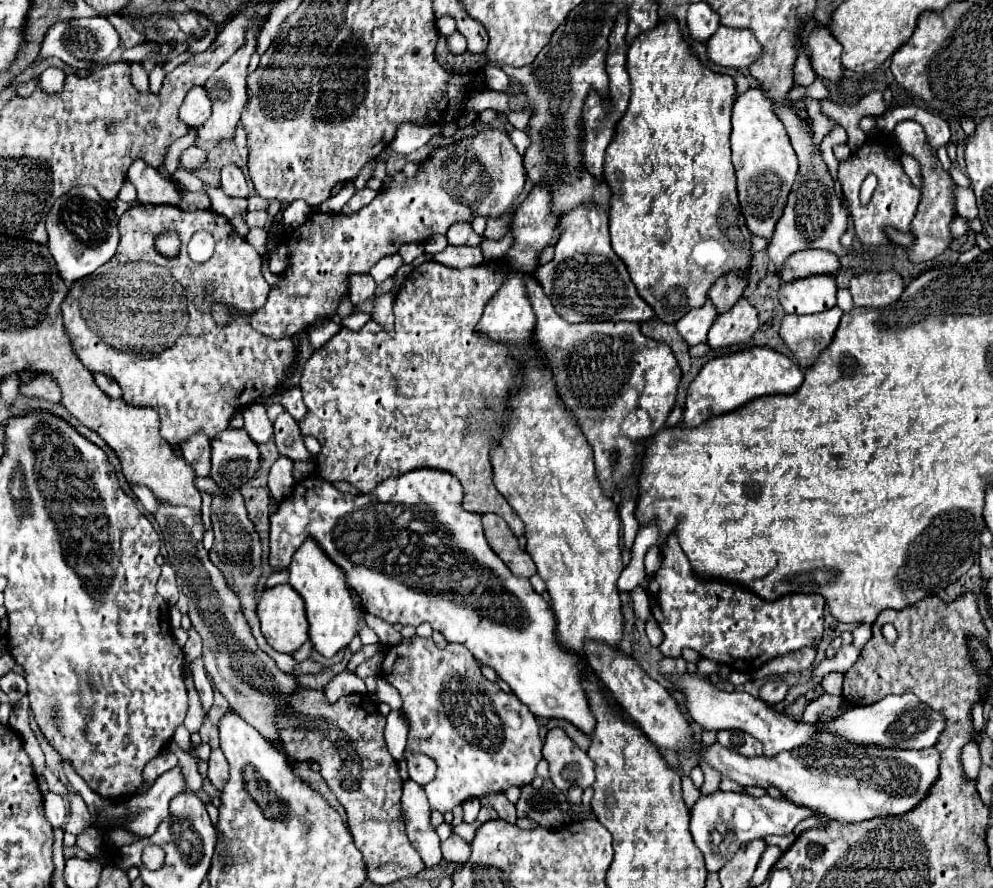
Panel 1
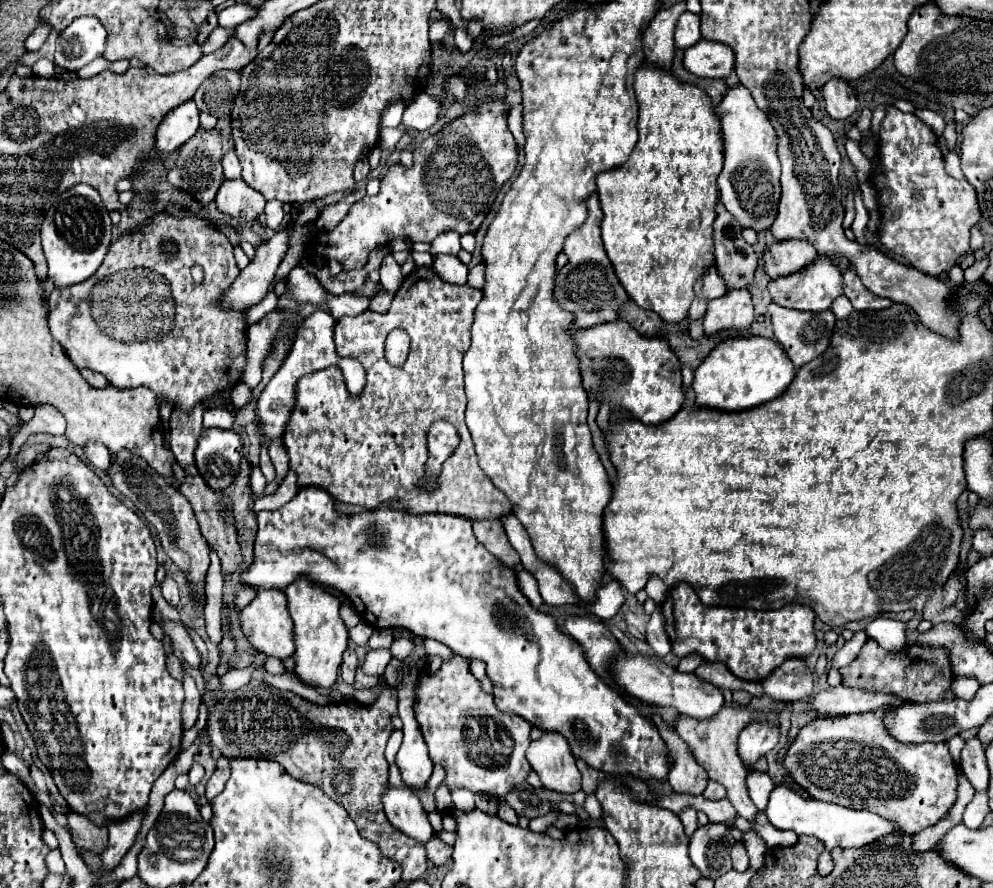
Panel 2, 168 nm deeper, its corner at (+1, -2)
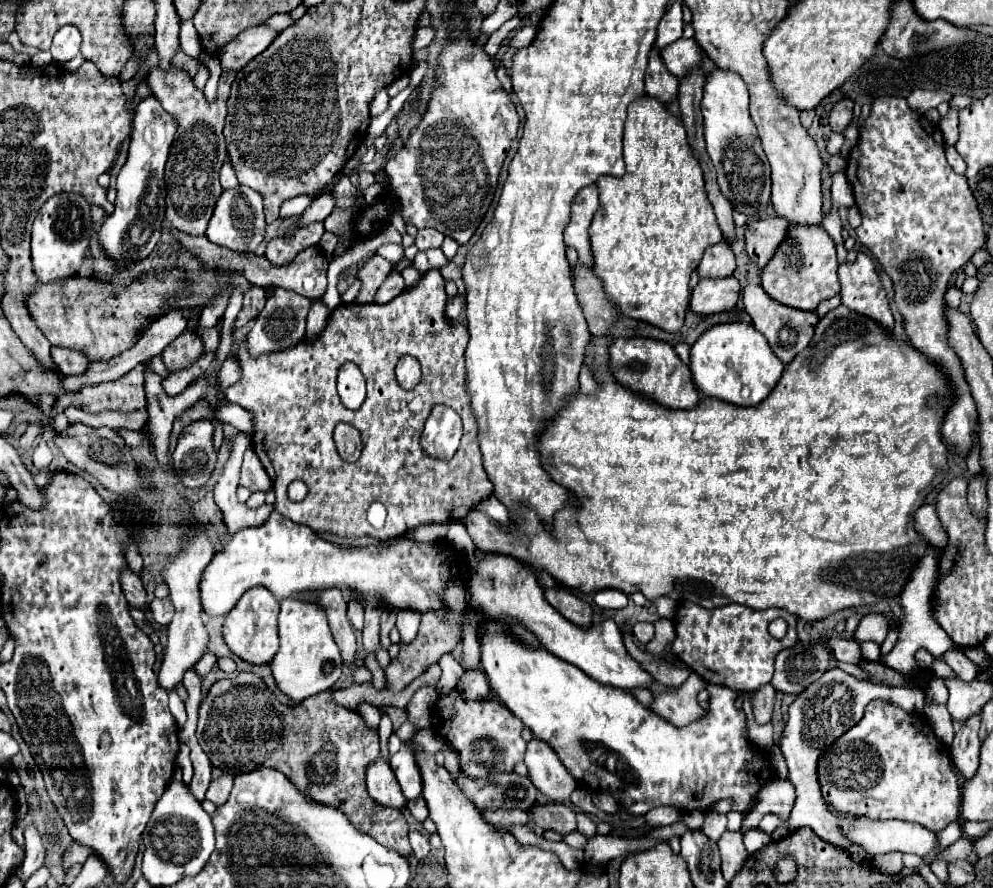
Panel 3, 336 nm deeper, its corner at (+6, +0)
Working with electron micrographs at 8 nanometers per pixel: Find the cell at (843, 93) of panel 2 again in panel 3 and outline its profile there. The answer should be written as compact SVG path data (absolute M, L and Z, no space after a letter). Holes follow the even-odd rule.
M841 100L833 106L833 110L829 114L829 126L833 132L843 132L845 126L851 122L851 118L853 118L853 102Z

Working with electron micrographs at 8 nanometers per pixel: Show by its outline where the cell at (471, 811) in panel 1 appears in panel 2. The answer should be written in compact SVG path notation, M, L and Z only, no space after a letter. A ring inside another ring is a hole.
M462 790L462 792L454 792L452 794L452 802L454 802L454 806L456 806L456 810L460 808L462 812L466 810L472 810L472 808L476 808L476 804L474 804L474 794L472 792L466 792L466 790Z

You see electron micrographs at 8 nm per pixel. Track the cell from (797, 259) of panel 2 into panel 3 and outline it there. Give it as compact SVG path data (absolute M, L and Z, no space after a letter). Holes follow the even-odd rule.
M773 216L765 220L753 220L745 226L745 246L749 258L763 268L769 260L771 254L777 250L779 242L785 238L787 232L787 220Z

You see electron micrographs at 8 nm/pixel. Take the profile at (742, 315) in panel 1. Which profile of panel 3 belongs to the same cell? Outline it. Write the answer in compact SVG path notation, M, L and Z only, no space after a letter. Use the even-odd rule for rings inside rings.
M701 278L691 294L691 310L695 314L717 314L733 310L739 300L739 282L727 278Z

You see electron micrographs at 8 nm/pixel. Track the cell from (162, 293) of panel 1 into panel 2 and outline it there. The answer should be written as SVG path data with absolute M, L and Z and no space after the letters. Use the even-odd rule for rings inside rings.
M160 212L152 222L142 224L112 242L100 272L80 284L62 288L60 292L54 288L48 298L50 332L76 368L100 372L116 388L148 386L158 400L166 400L172 408L190 414L198 402L204 402L218 392L232 390L240 382L246 366L248 308L224 308L220 302L220 296L238 276L240 268L234 260L234 248L218 228L202 218L180 220ZM166 238L176 238L180 246L176 258L158 256L158 244ZM194 264L204 268L202 284L196 284L190 276Z

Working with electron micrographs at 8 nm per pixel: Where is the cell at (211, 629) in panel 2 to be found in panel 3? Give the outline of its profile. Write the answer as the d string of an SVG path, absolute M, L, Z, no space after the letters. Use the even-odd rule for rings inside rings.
M207 652L207 654L195 664L195 672L197 672L197 676L203 680L203 678L207 676L207 672L215 666L215 662L217 662L217 658L215 658L211 652Z

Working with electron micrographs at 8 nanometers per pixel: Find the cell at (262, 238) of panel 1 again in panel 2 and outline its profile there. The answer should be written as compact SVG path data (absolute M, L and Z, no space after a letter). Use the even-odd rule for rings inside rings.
M278 230L270 240L258 244L254 258L240 272L236 284L232 284L232 288L222 296L222 302L236 304L236 308L248 308L264 300L286 250L288 230Z

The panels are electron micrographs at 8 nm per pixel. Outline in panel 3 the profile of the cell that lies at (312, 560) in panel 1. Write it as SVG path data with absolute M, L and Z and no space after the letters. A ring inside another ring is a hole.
M295 598L283 600L279 612L279 640L281 646L271 660L271 670L277 688L293 702L303 702L323 690L329 690L341 678L343 660L327 626L327 618L323 618L323 610L319 610L319 606ZM329 662L333 664L331 672L325 668Z

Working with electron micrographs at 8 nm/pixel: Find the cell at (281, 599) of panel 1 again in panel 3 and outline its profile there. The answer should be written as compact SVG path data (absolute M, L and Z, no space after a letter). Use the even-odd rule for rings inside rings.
M251 588L247 590L233 610L225 616L223 622L223 640L229 646L229 650L249 664L267 664L275 656L279 648L279 636L277 636L277 614L279 614L279 602L267 588Z

